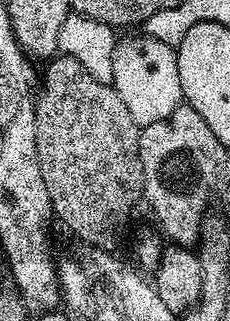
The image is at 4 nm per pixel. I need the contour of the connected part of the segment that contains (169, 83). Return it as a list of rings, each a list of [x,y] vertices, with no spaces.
[[[147,35],[121,38],[114,51],[112,86],[140,128],[166,119],[183,102],[175,48]]]

